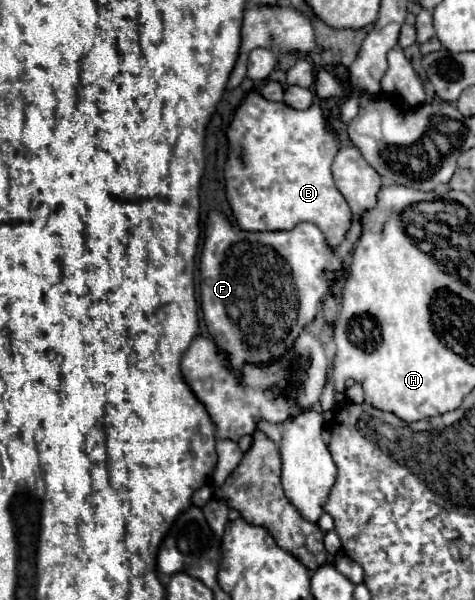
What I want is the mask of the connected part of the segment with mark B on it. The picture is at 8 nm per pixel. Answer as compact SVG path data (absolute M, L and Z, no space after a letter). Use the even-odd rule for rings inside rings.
M250 91L232 117L228 143L226 195L240 229L288 231L302 221L310 221L324 233L330 247L344 239L352 213L332 183L330 165L338 153L338 143L318 103L296 111L284 103L266 101L258 91Z

